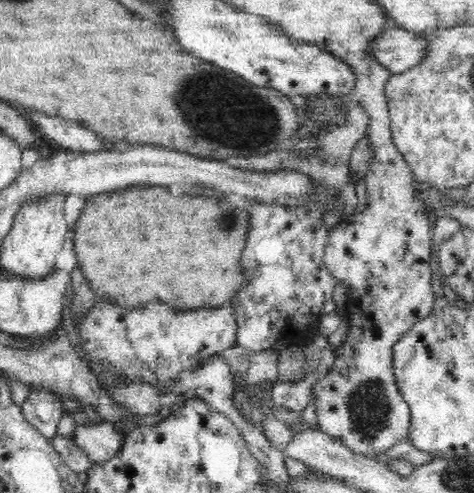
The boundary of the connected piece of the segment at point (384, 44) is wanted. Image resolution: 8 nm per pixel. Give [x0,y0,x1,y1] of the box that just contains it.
[370,26,426,74]

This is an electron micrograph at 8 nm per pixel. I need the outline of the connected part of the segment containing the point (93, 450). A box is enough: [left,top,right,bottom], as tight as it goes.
[71,421,124,463]

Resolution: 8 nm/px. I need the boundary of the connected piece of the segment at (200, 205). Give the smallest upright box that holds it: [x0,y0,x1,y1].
[73,184,249,311]

